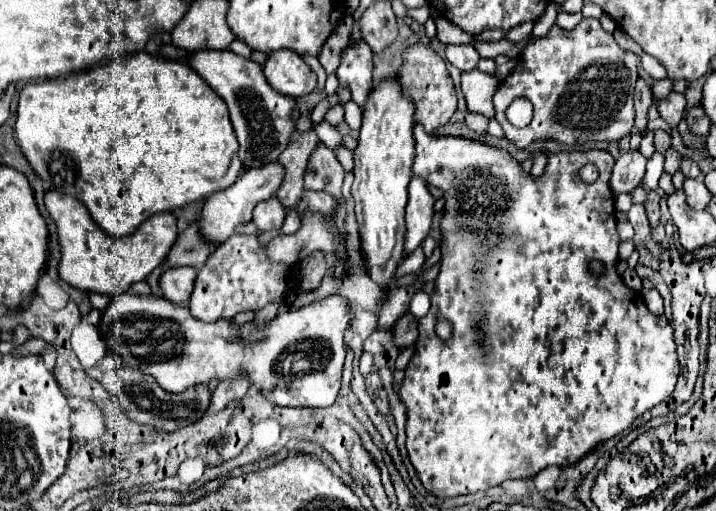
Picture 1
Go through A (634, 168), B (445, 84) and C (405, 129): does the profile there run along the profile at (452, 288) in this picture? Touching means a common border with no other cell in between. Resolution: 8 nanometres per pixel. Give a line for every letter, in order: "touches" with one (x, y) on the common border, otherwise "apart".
A: touches (609, 178)
B: touches (424, 128)
C: touches (414, 149)

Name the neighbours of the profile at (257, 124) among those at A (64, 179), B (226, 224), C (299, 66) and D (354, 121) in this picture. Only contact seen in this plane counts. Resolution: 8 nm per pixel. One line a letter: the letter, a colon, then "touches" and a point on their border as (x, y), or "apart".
A: touches (222, 99)
B: touches (261, 165)
C: touches (275, 88)
D: apart

